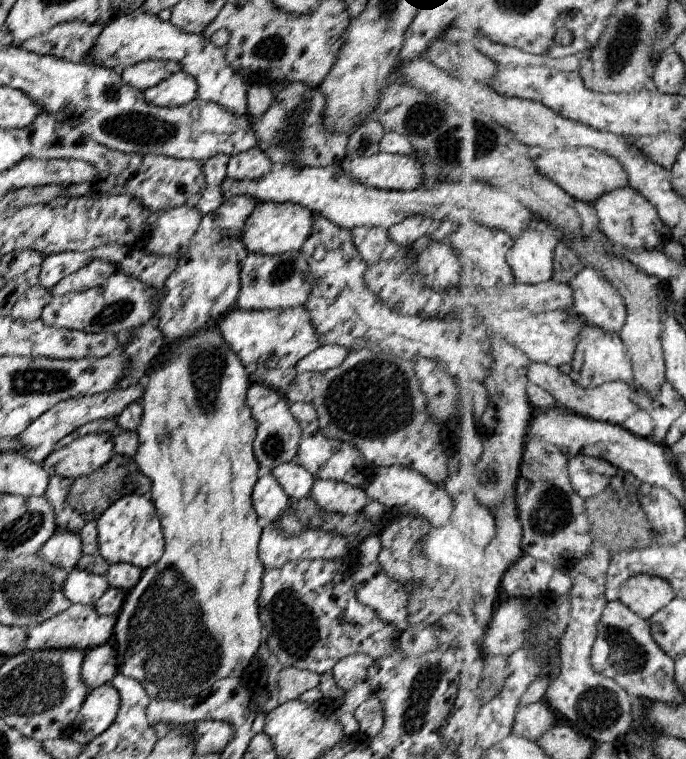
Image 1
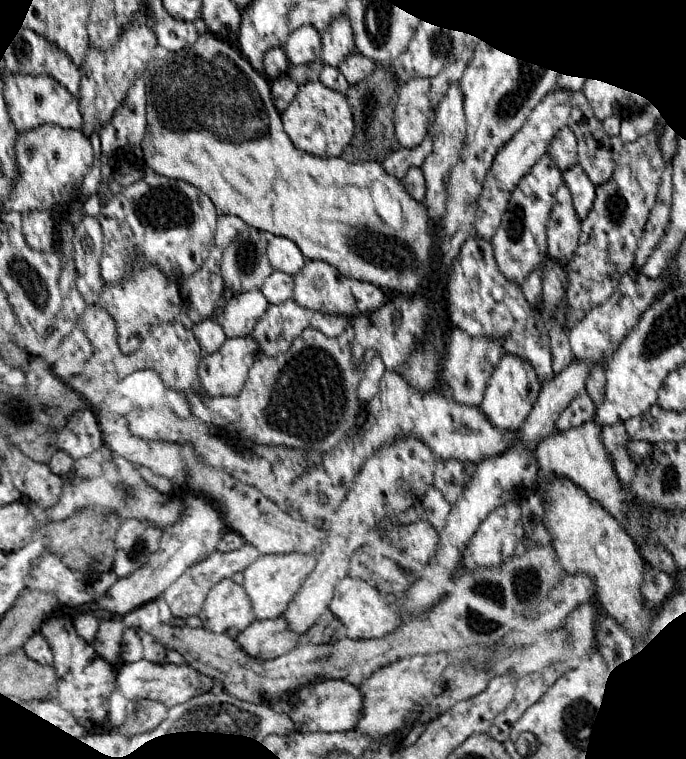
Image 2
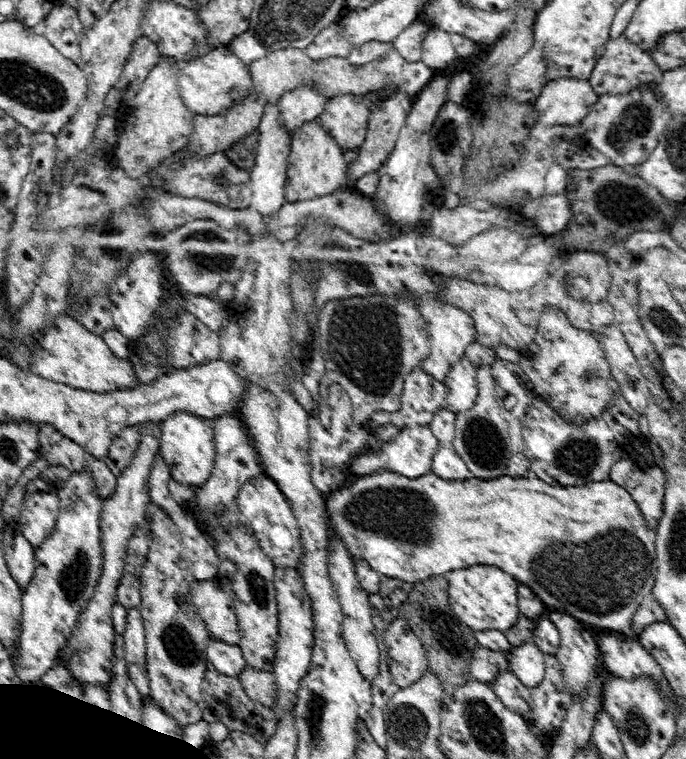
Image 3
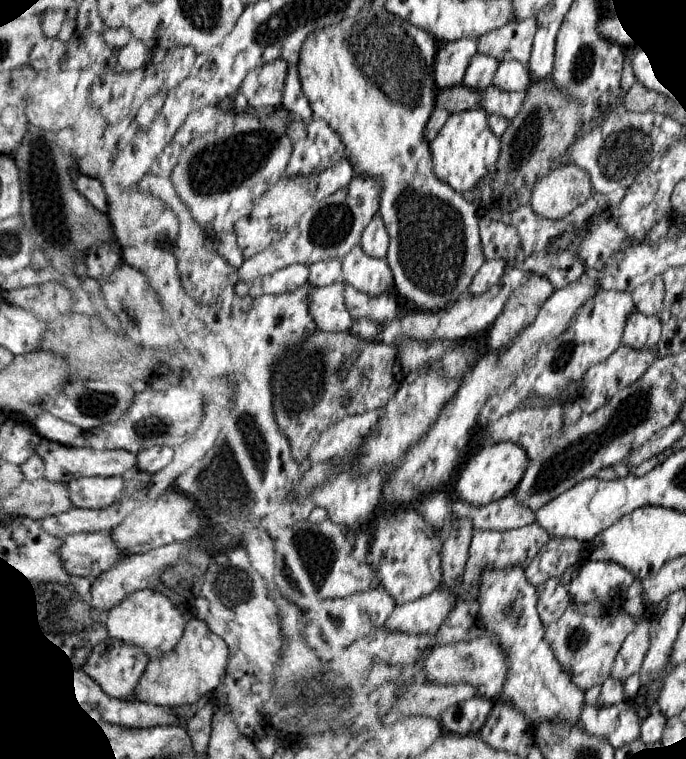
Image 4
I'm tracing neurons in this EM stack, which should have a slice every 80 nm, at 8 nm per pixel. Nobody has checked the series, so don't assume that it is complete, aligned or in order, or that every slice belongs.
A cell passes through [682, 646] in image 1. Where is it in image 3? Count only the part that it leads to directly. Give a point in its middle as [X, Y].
[624, 64]

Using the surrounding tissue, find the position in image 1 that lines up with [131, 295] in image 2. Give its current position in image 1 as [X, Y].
[378, 605]

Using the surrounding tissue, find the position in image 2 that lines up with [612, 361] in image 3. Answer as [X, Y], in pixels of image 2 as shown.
[95, 273]

